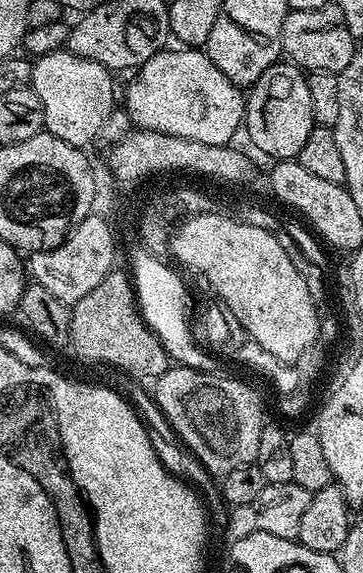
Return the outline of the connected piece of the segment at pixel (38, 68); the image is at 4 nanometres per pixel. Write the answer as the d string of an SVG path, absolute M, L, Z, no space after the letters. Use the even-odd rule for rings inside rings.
M62 50L43 54L33 60L32 87L35 94L39 94L39 102L43 102L43 118L45 119L44 131L50 132L55 138L63 138L63 142L73 144L79 149L84 149L85 144L94 143L99 134L99 126L107 122L115 107L113 101L114 73L99 62L91 62L91 58L77 56L74 52Z

